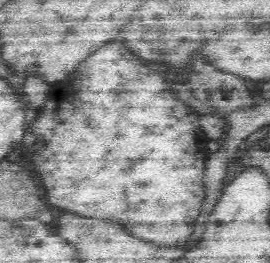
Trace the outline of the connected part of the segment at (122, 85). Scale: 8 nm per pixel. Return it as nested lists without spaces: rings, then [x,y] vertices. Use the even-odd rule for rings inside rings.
[[[111,41],[101,49],[97,49],[93,55],[89,55],[67,79],[67,85],[57,87],[51,95],[55,97],[57,105],[45,105],[47,109],[45,107],[41,109],[39,121],[33,121],[29,129],[37,137],[37,141],[41,141],[41,147],[35,147],[31,153],[31,163],[43,185],[47,203],[57,209],[79,213],[91,219],[121,223],[121,217],[125,217],[123,225],[127,227],[123,229],[133,237],[145,239],[147,243],[159,245],[159,247],[183,245],[191,233],[191,221],[197,217],[197,213],[191,213],[191,211],[199,211],[206,197],[203,171],[206,171],[206,158],[211,152],[207,148],[210,136],[205,134],[204,128],[199,124],[201,115],[197,115],[195,111],[191,113],[191,107],[185,101],[175,97],[173,83],[167,81],[161,73],[143,65],[137,57],[133,57],[133,53],[123,43]],[[167,129],[181,131],[181,135],[177,137],[181,139],[181,145],[177,143],[175,147],[165,145]]]

